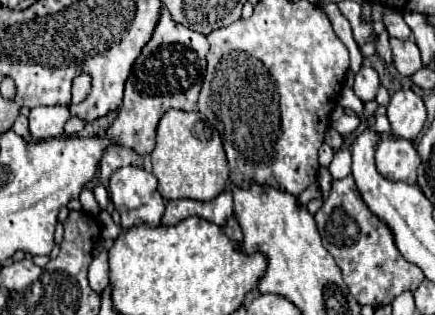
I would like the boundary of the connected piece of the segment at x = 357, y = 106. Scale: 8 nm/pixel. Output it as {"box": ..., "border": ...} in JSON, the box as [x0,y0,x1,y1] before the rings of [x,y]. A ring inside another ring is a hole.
{"box":[338,86,367,121],"border":[[[345,86],[342,89],[342,92],[340,93],[340,96],[338,98],[338,104],[343,108],[352,109],[361,121],[367,120],[367,117],[365,117],[363,113],[363,103],[355,95],[352,88]]]}

